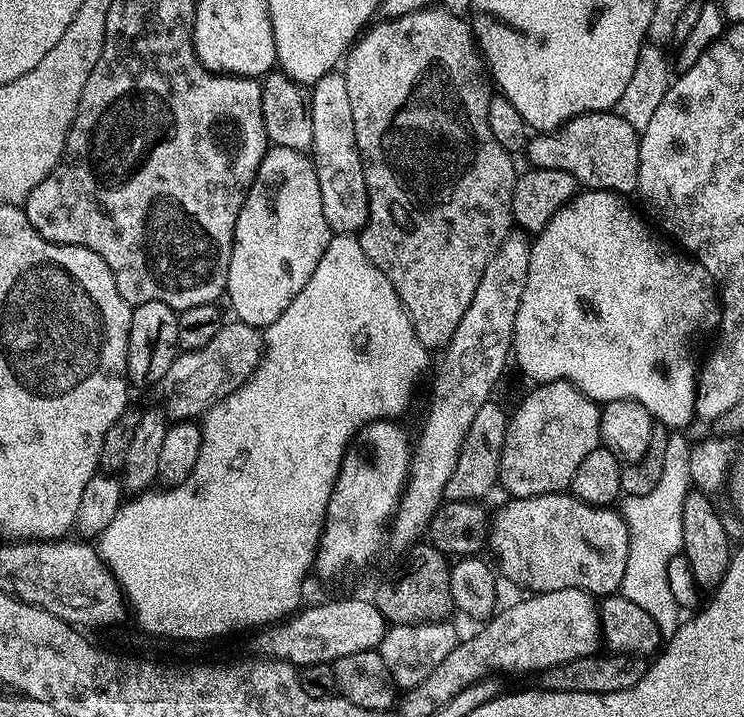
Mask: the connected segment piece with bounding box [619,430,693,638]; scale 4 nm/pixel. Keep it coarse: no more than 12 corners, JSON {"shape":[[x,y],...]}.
{"shape":[[669,435],[658,486],[627,497],[619,595],[664,638],[682,623],[666,582],[683,553],[692,444]]}

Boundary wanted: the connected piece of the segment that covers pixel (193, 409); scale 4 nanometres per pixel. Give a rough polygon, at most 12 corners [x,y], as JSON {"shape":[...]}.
{"shape":[[225,323],[162,381],[176,420],[203,417],[252,377],[261,329]]}

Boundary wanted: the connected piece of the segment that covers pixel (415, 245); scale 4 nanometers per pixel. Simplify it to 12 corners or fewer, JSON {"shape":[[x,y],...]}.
{"shape":[[465,17],[373,23],[342,64],[358,239],[447,348],[513,231]]}

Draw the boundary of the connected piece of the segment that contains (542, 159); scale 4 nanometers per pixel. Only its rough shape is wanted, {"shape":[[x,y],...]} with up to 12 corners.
{"shape":[[612,110],[529,139],[528,164],[630,194],[640,138]]}

